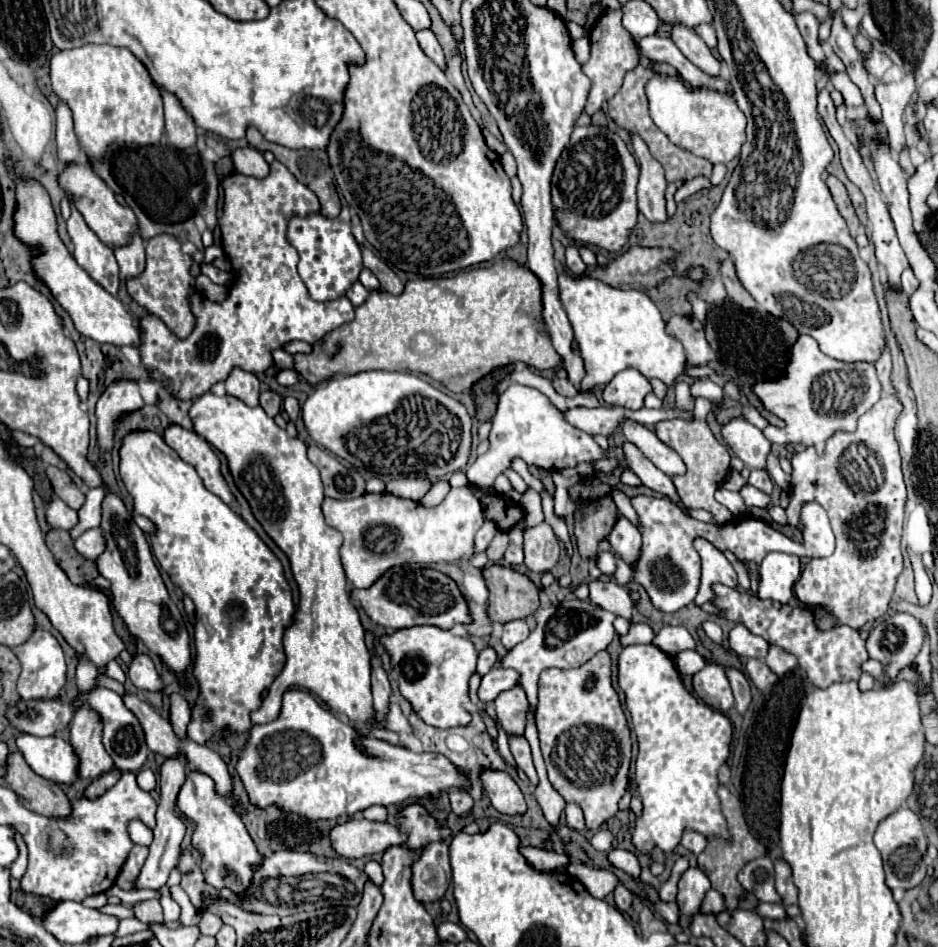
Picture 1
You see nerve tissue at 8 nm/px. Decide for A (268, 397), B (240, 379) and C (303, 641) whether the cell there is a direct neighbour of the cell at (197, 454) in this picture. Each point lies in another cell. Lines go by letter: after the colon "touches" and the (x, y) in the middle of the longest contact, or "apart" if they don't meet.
A: apart
B: apart
C: touches (202, 437)

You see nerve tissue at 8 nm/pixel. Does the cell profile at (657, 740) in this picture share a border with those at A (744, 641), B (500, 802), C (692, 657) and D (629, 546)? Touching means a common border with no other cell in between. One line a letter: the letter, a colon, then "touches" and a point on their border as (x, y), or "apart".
A: apart
B: apart
C: touches (676, 666)
D: apart

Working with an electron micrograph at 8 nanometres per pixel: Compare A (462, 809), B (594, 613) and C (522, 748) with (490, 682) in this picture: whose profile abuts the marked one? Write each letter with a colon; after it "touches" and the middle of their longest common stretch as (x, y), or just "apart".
A: apart
B: touches (515, 670)
C: apart

